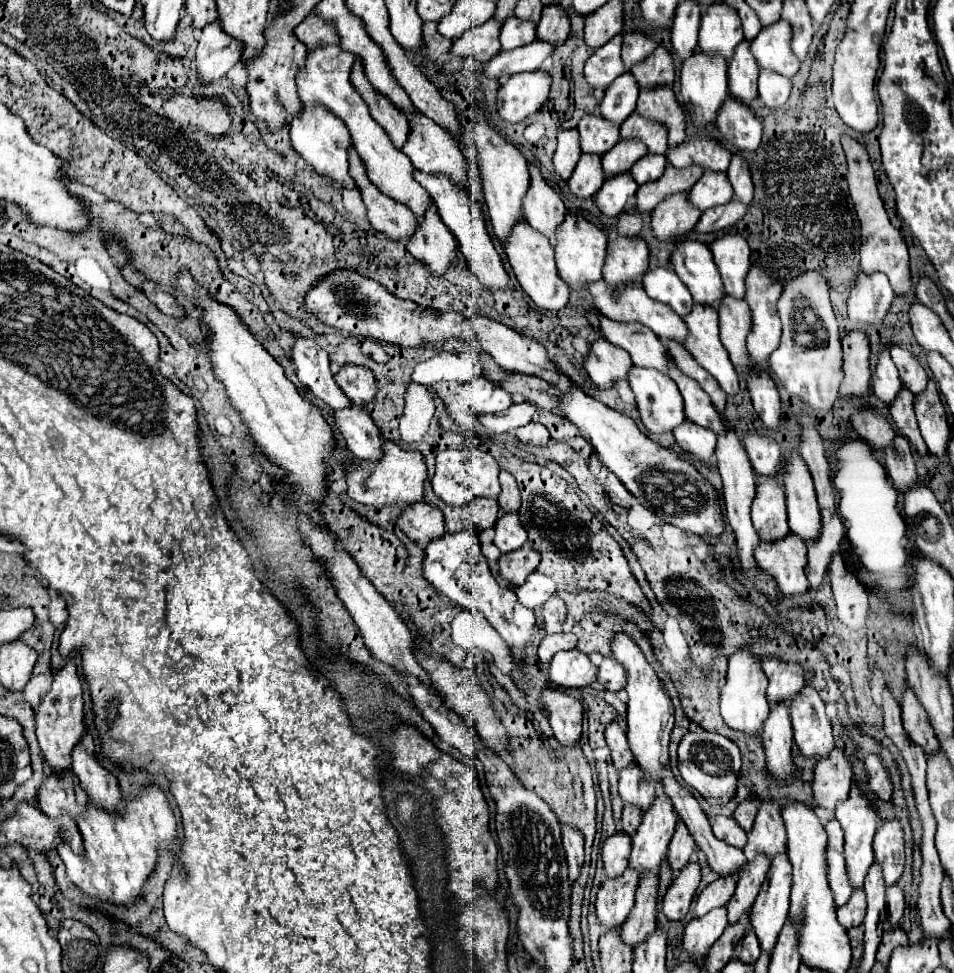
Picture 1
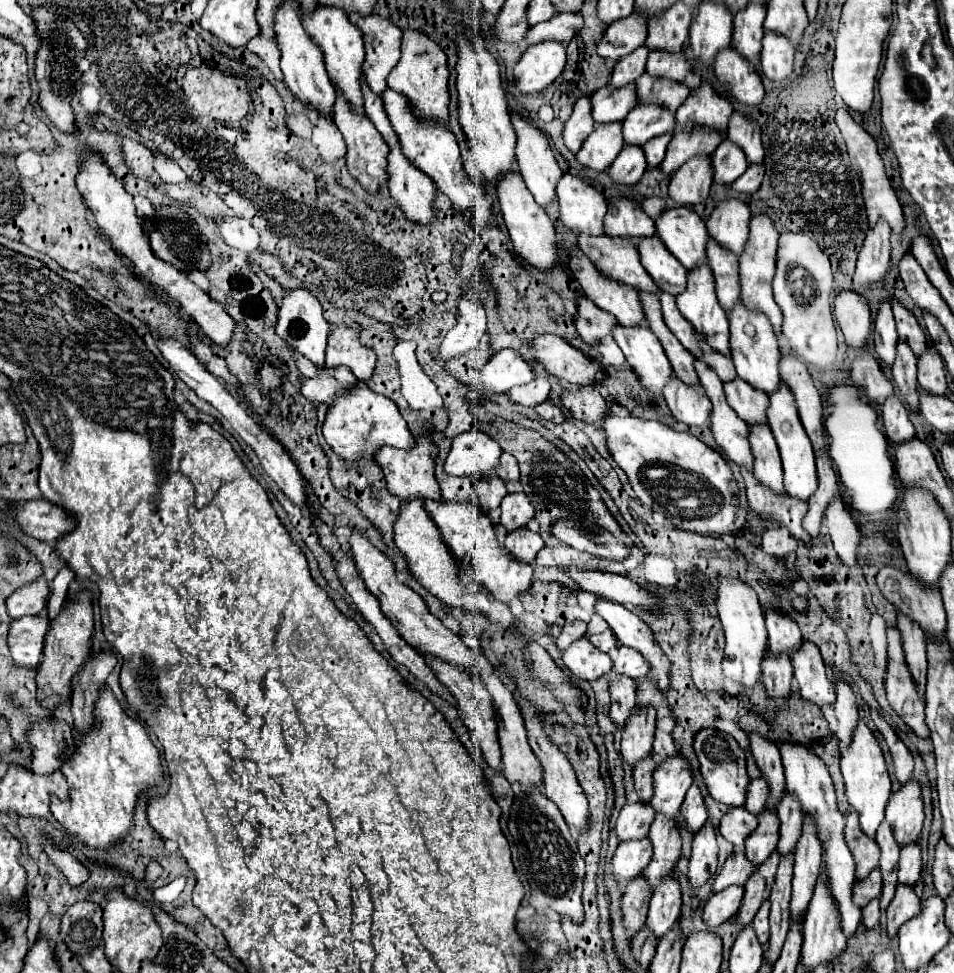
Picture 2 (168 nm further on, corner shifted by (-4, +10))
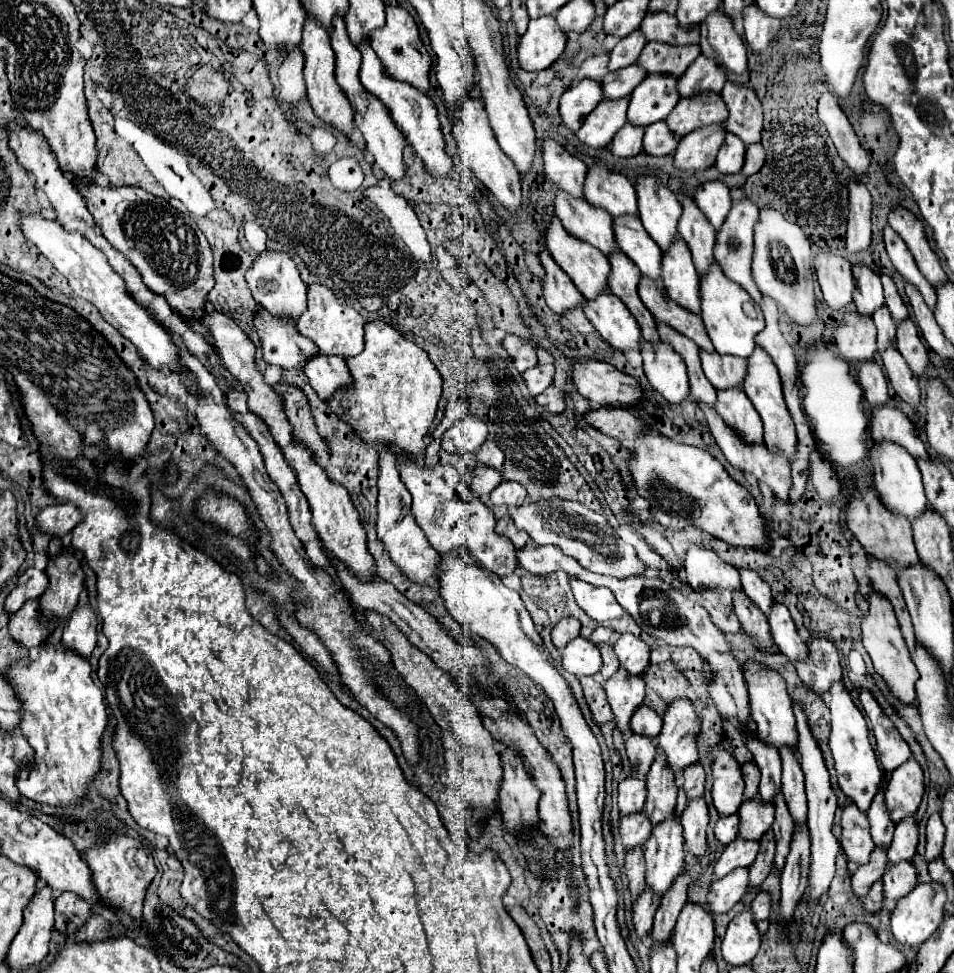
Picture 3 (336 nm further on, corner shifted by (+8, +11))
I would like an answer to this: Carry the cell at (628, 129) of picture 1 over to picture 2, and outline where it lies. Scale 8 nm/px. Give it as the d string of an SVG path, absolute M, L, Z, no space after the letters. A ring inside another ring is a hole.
M642 74L636 82L638 104L656 104L670 112L676 112L688 98L688 90L676 82L654 82L648 74Z

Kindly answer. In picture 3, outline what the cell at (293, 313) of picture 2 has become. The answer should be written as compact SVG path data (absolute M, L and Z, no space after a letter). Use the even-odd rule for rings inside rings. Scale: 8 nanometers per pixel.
M264 249L262 253L258 253L256 261L248 269L246 281L252 291L252 297L272 313L284 313L286 317L298 321L302 309L306 309L306 285L300 279L300 271L288 253Z

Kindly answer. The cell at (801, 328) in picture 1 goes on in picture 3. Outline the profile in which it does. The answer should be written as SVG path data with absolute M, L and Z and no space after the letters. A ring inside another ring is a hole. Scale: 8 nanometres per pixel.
M760 209L760 219L754 225L754 259L752 277L758 289L778 301L786 315L798 325L810 325L816 317L814 295L814 253L800 225L790 223L778 209Z

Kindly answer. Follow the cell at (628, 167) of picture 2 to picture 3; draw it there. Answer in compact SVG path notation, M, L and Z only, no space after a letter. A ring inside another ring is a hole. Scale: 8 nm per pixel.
M626 123L612 139L612 153L616 157L634 157L642 151L644 129L640 125Z

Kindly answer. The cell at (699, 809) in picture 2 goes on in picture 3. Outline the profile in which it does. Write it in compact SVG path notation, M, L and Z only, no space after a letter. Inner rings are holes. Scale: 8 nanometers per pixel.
M700 761L688 765L682 771L682 787L686 789L686 795L690 799L694 799L698 795L704 795L704 785L706 785L706 771L704 771Z

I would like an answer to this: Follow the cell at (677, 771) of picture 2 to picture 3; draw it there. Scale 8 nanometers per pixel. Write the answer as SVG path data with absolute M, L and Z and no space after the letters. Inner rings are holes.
M688 697L674 699L664 715L664 727L658 735L658 747L666 753L674 773L698 761L700 717Z

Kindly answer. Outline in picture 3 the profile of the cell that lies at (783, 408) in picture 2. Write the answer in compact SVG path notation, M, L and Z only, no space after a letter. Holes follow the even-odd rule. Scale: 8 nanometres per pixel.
M756 345L754 353L748 359L748 369L746 369L746 379L744 379L744 391L748 395L748 399L754 403L756 411L762 417L764 423L764 441L766 445L770 445L770 449L774 451L784 451L788 457L792 457L794 449L796 449L796 433L794 433L794 423L790 419L790 413L784 405L784 397L782 397L782 385L780 385L780 377L778 377L778 369L774 365L774 361L768 357L768 353Z

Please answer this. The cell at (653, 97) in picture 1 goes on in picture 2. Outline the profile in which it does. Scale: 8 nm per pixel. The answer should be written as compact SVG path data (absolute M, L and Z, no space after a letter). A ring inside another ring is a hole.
M650 52L648 54L648 64L646 64L646 74L652 78L670 78L674 82L680 82L688 86L690 92L698 90L700 86L700 76L694 74L684 58L684 54L660 54L660 52Z

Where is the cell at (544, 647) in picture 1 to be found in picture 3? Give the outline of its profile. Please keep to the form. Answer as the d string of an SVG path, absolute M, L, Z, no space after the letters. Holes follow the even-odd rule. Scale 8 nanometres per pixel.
M564 617L552 629L552 643L558 649L562 649L562 647L566 647L566 643L576 639L578 635L580 635L580 621L574 617Z

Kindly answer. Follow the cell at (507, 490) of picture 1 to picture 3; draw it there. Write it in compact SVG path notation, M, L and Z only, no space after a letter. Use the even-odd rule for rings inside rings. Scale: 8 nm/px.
M484 441L484 445L478 449L478 461L486 467L492 467L492 469L502 469L504 465L504 453L496 447L494 441Z

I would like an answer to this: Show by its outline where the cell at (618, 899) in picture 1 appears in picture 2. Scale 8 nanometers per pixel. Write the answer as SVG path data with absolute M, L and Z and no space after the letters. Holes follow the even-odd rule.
M642 838L638 842L620 842L612 858L612 874L616 884L628 884L650 864L650 840Z

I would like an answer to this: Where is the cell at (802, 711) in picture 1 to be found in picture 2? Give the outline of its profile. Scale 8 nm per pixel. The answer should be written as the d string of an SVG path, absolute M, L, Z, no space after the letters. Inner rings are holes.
M804 642L802 650L794 654L792 666L794 666L794 678L798 682L800 698L816 706L826 706L836 702L834 684L826 678L824 660L814 644Z

